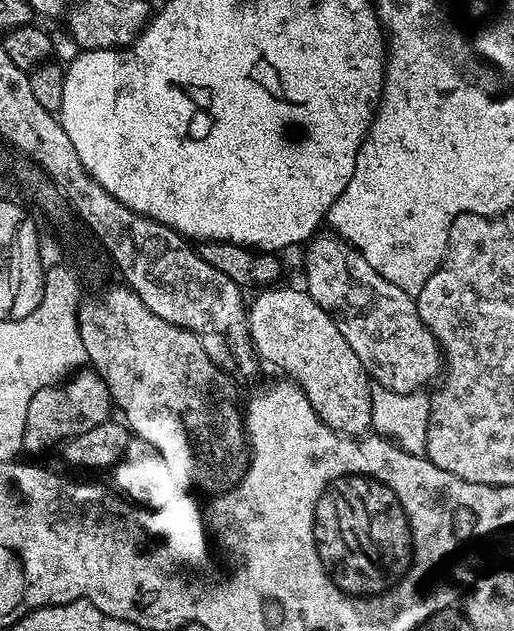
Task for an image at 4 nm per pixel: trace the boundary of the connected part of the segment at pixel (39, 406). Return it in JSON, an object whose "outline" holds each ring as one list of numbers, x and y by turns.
{"outline":[[80,368,56,385,43,386,38,392,34,392,30,408,26,408,24,450,36,454,39,450,50,449,51,446,52,449,59,447,68,437,97,427,111,419,113,414,114,403,102,376,91,368]]}

